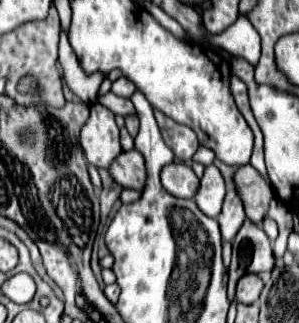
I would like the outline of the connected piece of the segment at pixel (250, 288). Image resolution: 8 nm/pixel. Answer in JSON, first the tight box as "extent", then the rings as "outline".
{"extent":[237,273,263,303],"outline":[[[247,273],[237,283],[237,301],[239,303],[255,303],[257,297],[261,295],[261,289],[263,289],[263,279],[259,275]]]}

